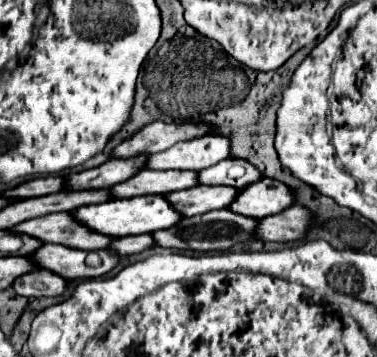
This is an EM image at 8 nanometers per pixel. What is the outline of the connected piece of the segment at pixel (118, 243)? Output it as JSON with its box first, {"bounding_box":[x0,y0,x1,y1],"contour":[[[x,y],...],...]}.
{"bounding_box":[111,234,155,256],"contour":[[[143,234],[143,236],[125,236],[115,240],[115,244],[111,244],[111,250],[127,256],[127,254],[139,254],[147,248],[153,248],[155,240],[151,234]]]}

